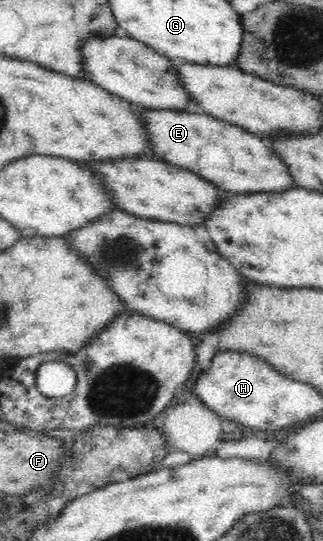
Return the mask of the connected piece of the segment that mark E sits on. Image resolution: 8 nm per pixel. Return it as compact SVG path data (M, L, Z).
M140 107L139 114L141 114L143 124L150 134L151 153L156 159L165 160L171 165L191 170L221 190L237 195L239 193L261 193L261 191L277 192L291 189L296 184L289 174L290 166L283 162L283 158L271 146L268 146L268 142L251 136L238 125L211 117L200 110L175 111Z

